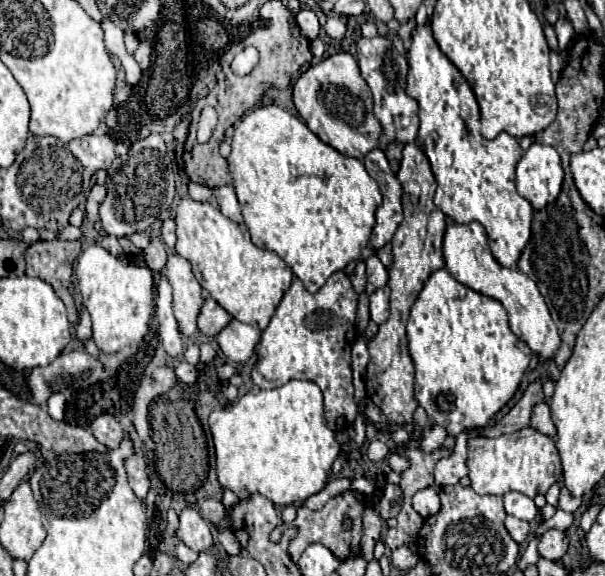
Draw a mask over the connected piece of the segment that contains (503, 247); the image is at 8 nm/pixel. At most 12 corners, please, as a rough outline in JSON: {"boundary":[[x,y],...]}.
{"boundary":[[429,25],[409,49],[417,143],[435,205],[479,221],[513,267],[533,207],[517,139],[479,135],[479,105]]}

